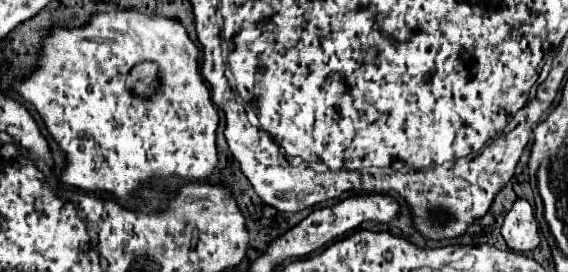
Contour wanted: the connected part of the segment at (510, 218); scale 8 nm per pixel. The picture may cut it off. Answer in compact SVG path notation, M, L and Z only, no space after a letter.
M517 199L505 215L501 235L513 251L533 251L539 247L539 225L533 207L525 199Z

